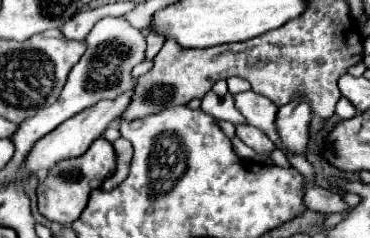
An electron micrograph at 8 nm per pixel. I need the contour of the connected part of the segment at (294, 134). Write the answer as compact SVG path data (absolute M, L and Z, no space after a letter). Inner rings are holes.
M296 96L290 104L278 110L278 134L286 150L294 154L304 154L308 144L308 126L312 120L310 102L306 96Z

